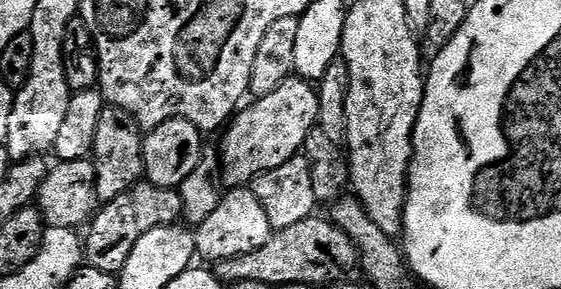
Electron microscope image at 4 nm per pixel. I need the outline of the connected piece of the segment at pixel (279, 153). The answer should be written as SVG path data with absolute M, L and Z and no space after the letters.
M292 78L281 82L273 94L258 97L251 102L255 104L248 103L226 129L222 183L228 189L250 185L267 171L275 170L300 155L304 151L307 137L316 131L320 123L319 95L312 81Z

